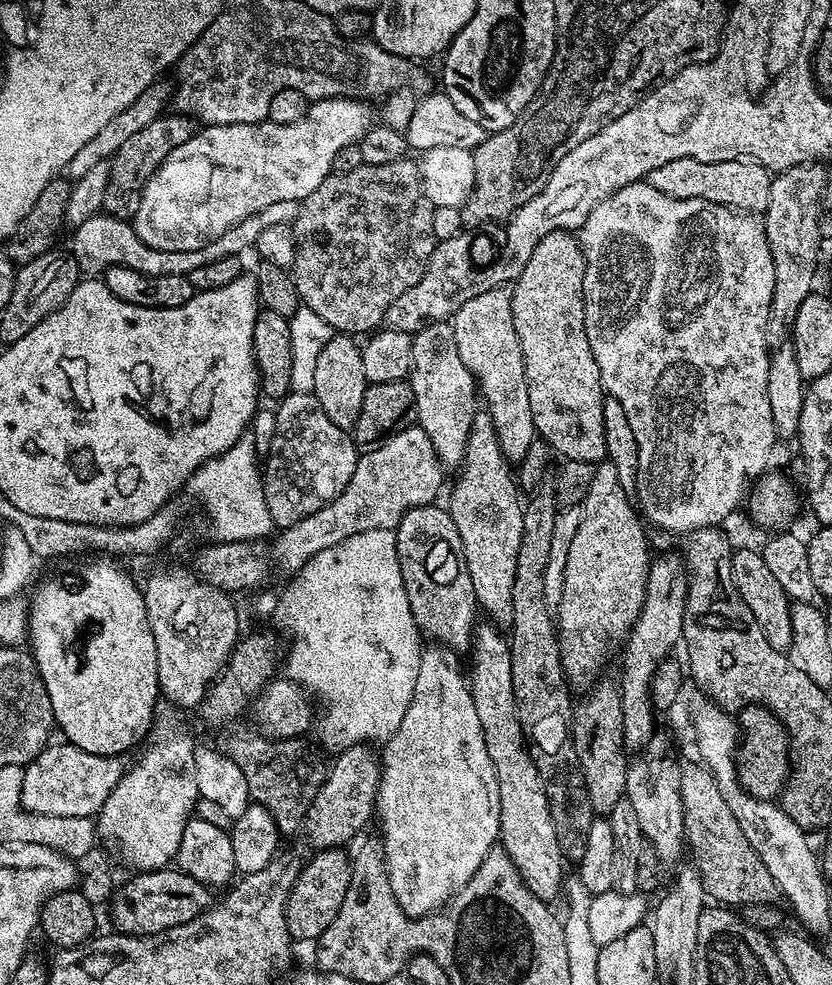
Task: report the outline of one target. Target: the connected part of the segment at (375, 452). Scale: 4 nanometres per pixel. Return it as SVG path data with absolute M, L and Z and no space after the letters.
M419 426L403 428L395 436L388 437L387 440L380 441L379 444L369 447L368 452L359 457L354 466L354 474L342 494L334 498L322 510L314 510L310 518L302 518L302 522L296 522L294 526L283 529L279 533L276 545L271 545L270 552L274 557L274 564L287 574L295 574L300 571L300 567L310 558L314 558L322 550L330 546L338 546L338 542L346 542L346 538L354 538L354 534L366 534L366 530L386 530L395 529L398 521L401 520L412 508L417 508L423 504L433 503L440 492L440 487L444 484L446 469L441 464L430 438Z

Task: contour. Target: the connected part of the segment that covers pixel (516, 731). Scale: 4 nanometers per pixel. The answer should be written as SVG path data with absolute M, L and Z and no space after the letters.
M484 622L477 627L470 649L472 656L472 676L470 672L470 687L474 698L474 710L478 710L478 722L482 722L486 754L490 754L490 762L494 762L494 770L498 778L498 802L500 803L500 839L499 847L514 862L516 872L522 882L539 900L555 901L556 895L561 895L565 883L564 867L566 861L558 846L558 834L554 834L554 822L550 818L550 806L546 798L546 790L542 778L538 774L538 766L528 753L528 741L518 718L518 710L514 702L514 677L510 671L509 637L504 636L499 627L491 622Z

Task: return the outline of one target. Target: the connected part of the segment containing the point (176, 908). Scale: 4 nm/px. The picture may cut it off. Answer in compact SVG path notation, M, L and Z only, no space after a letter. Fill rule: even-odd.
M169 866L159 868L156 872L136 872L133 880L122 883L115 889L114 895L110 900L112 906L112 924L117 933L125 936L153 936L162 930L170 930L174 926L182 926L198 914L202 914L214 903L213 889L207 888L202 882L190 878L190 874L180 871L179 867Z

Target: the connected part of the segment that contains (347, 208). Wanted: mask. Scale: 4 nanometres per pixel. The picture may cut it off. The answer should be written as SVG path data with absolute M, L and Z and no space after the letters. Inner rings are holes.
M405 158L385 164L364 163L350 174L333 172L314 194L299 201L299 206L296 219L291 223L296 253L290 272L296 281L301 305L314 310L340 334L368 334L379 329L390 306L422 278L438 243L438 212L424 193L419 163Z

